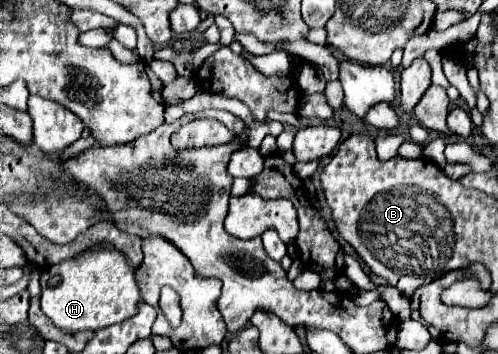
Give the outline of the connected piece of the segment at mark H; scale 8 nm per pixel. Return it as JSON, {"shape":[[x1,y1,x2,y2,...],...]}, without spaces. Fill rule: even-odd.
{"shape":[[100,249,92,251,90,255,74,257,62,261,54,267,48,267,40,277,42,293,40,293,40,307,52,323,68,333,78,331,98,331,108,325,120,323,136,313,136,303,142,299,134,269,128,265,124,255,116,249]]}

